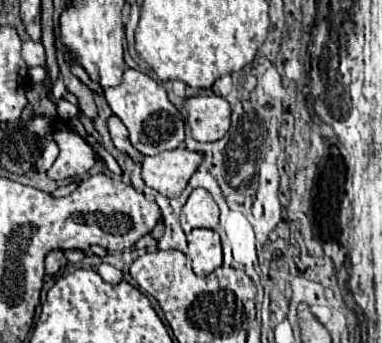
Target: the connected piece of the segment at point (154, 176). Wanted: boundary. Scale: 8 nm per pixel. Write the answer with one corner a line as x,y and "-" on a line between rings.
185,147
143,159
143,181
165,197
179,197
201,163
201,155

